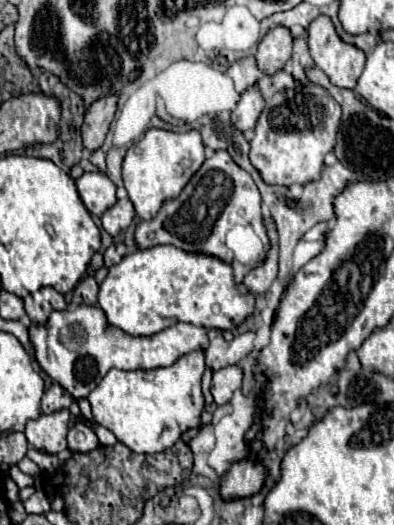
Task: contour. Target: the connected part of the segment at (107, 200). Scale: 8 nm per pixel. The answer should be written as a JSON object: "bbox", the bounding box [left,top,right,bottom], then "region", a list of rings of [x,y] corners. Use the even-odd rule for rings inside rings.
{"bbox":[75,171,117,217],"region":[[[99,171],[83,173],[79,179],[75,179],[75,185],[83,205],[89,209],[91,215],[101,217],[105,209],[109,209],[117,201],[115,185],[105,173]]]}

